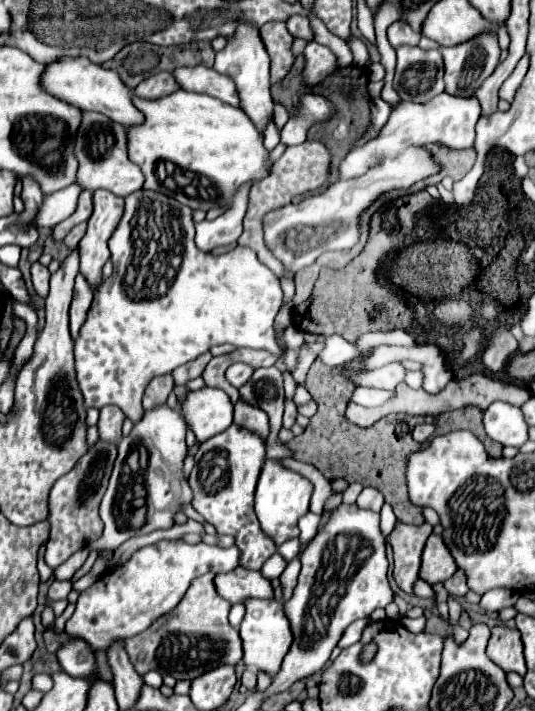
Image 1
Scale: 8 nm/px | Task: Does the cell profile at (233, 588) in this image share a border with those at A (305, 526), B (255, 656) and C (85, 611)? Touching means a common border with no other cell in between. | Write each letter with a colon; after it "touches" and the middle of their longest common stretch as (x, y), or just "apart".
A: apart
B: touches (258, 598)
C: touches (229, 571)

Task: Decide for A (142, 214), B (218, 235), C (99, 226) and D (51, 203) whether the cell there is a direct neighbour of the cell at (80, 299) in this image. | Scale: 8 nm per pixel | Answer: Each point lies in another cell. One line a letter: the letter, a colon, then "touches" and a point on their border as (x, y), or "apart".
A: touches (86, 314)
B: apart
C: touches (87, 280)
D: apart

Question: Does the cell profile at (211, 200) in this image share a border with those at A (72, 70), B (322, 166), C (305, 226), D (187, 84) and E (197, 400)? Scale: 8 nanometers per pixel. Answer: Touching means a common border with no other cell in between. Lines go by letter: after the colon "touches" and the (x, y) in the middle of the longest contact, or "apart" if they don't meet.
A: touches (140, 111)
B: touches (265, 177)
C: apart
D: touches (211, 96)
E: apart

